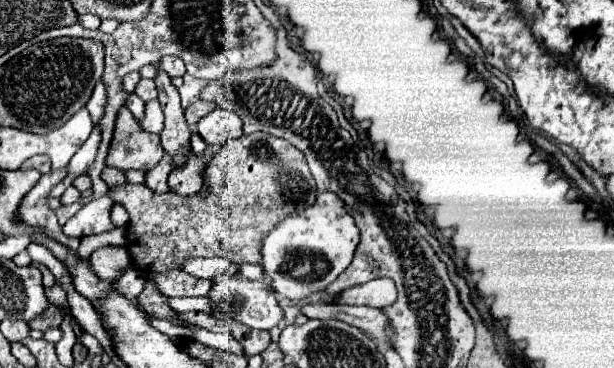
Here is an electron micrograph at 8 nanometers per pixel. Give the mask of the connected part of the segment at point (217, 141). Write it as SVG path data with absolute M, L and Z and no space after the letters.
M216 108L198 122L198 134L206 144L222 146L226 140L242 136L242 118L232 110Z

